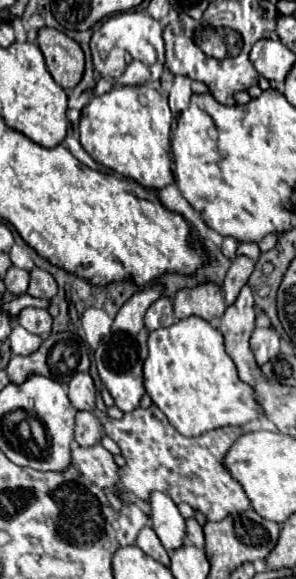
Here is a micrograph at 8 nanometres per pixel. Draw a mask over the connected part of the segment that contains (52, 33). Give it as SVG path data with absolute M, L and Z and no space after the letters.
M41 28L37 34L37 44L45 56L45 64L53 80L61 88L75 88L85 66L81 46L55 28Z

